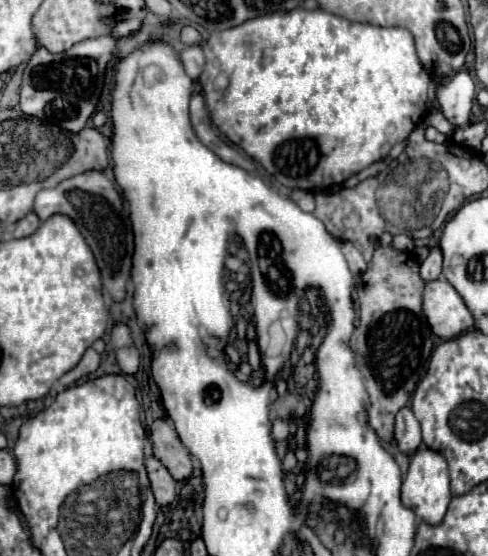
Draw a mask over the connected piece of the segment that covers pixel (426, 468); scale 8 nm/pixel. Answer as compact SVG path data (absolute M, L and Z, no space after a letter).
M417 449L411 459L409 459L409 469L401 487L401 501L409 509L415 511L423 521L431 525L439 525L447 513L447 505L451 501L449 493L449 471L447 471L447 461L439 451L433 449Z

